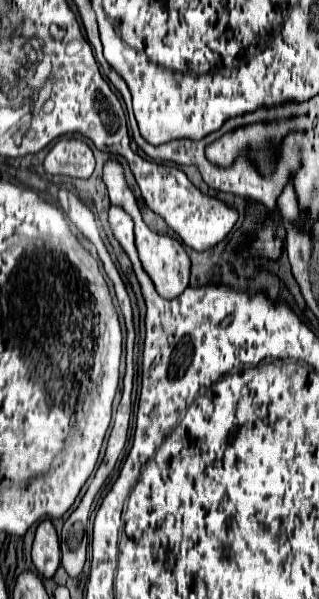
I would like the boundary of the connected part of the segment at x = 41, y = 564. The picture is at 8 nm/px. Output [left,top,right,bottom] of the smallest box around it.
[31,521,59,579]

